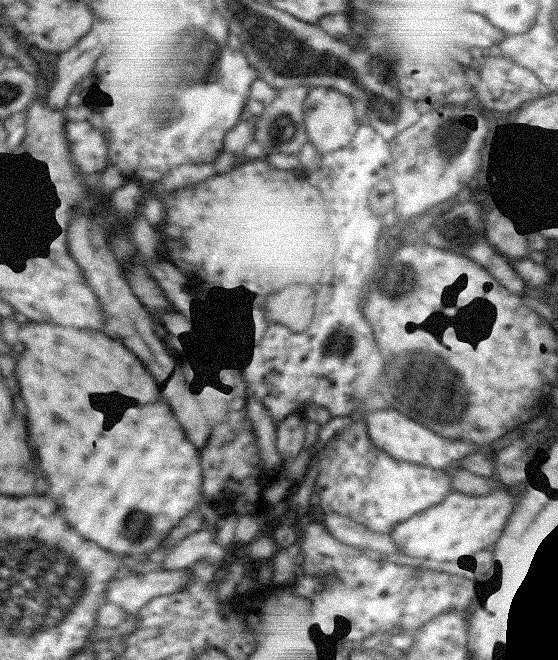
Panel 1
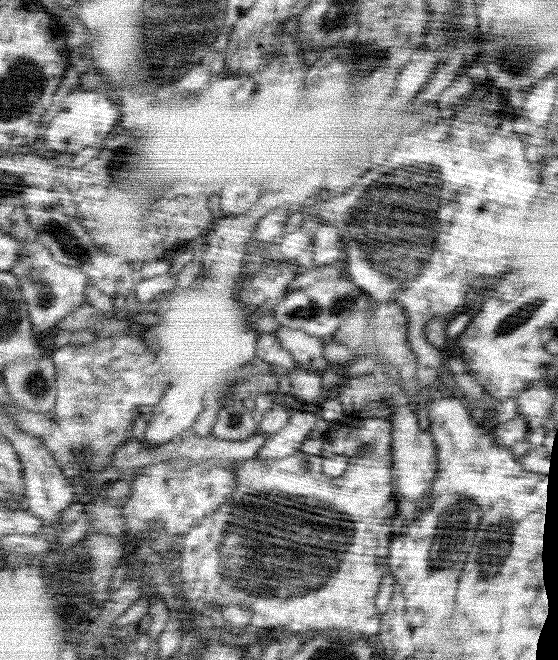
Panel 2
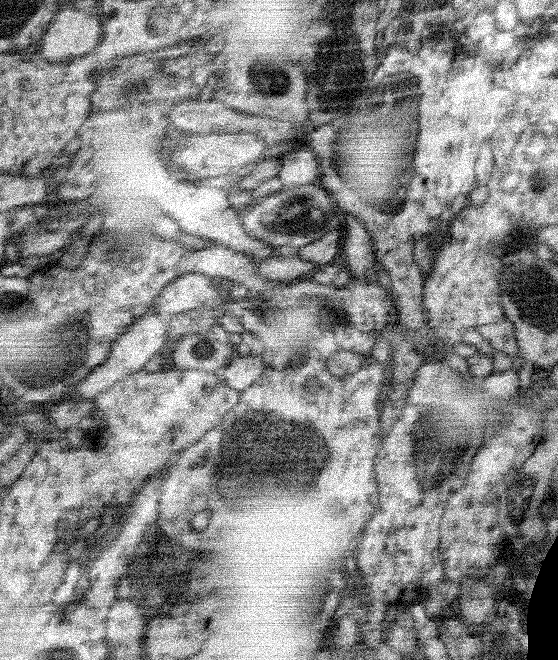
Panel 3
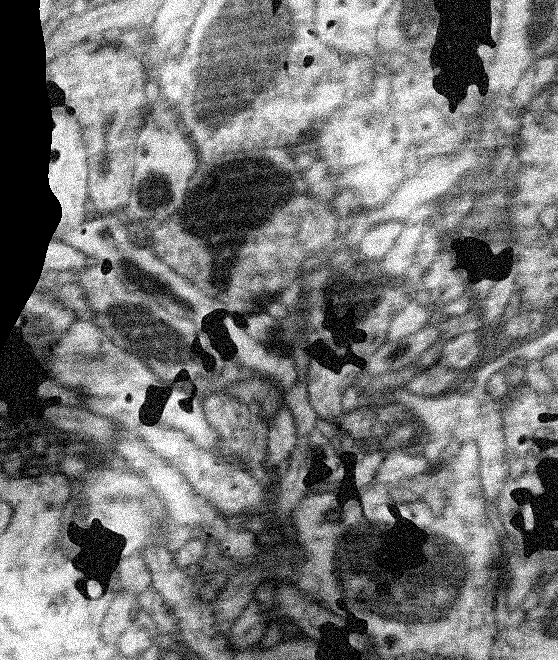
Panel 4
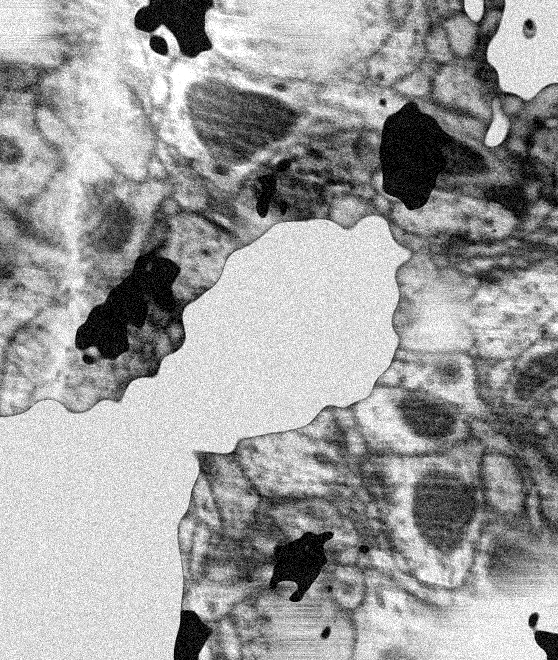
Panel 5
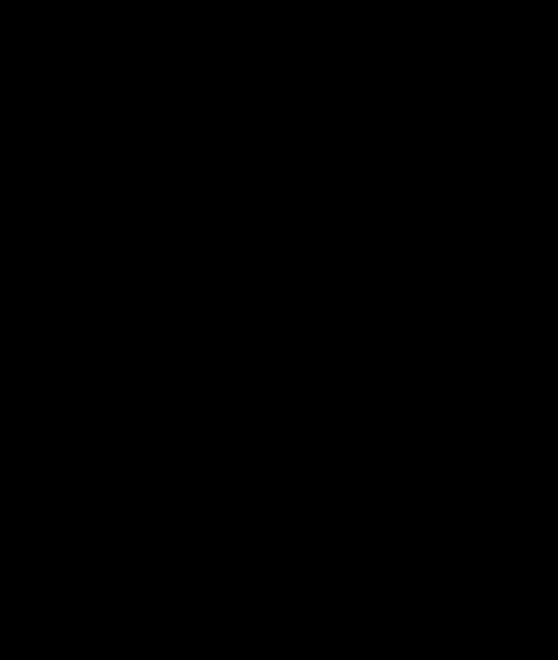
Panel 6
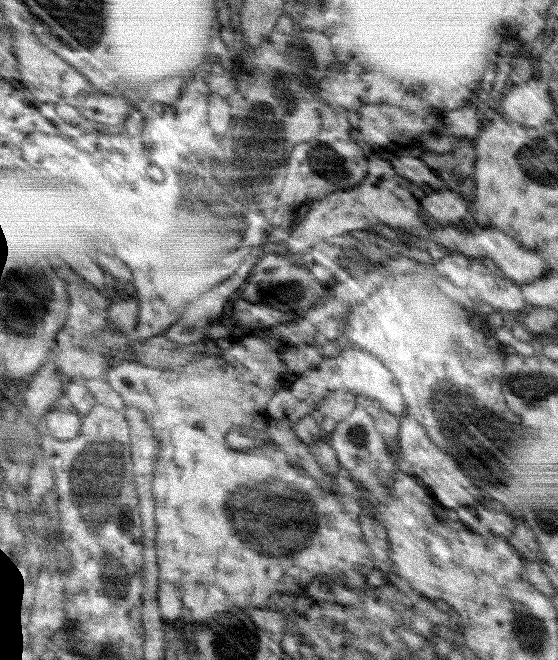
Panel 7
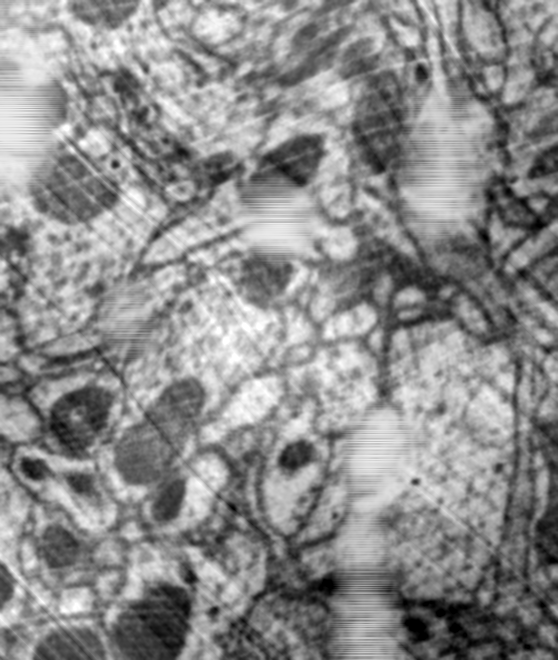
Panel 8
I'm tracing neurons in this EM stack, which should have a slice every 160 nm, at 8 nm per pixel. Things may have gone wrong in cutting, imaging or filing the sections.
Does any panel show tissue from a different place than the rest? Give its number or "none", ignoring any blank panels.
1

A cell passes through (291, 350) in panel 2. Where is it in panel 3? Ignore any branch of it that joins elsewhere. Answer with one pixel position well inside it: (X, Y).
(202, 212)

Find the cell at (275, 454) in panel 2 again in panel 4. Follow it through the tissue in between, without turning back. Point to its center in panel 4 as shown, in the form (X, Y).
(398, 465)

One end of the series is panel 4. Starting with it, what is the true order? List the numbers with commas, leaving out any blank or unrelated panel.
4, 2, 3, 7, 8, 5

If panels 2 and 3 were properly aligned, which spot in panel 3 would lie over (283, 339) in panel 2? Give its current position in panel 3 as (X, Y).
(252, 254)

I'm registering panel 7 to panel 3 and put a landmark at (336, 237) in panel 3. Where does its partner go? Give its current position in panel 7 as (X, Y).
(232, 306)

